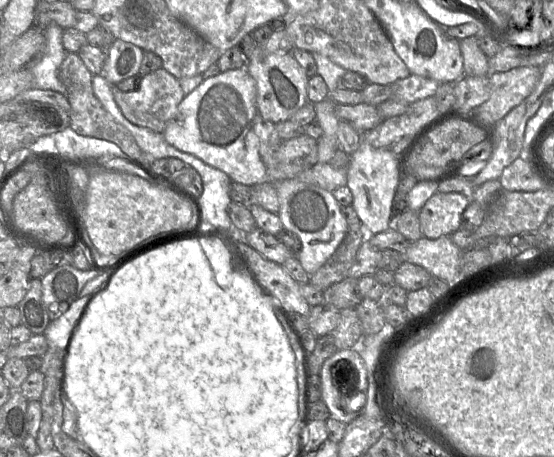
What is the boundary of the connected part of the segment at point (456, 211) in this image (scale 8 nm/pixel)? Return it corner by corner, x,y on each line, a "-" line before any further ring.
436,192
418,212
423,237
451,236
461,228
462,215
471,197
458,192

